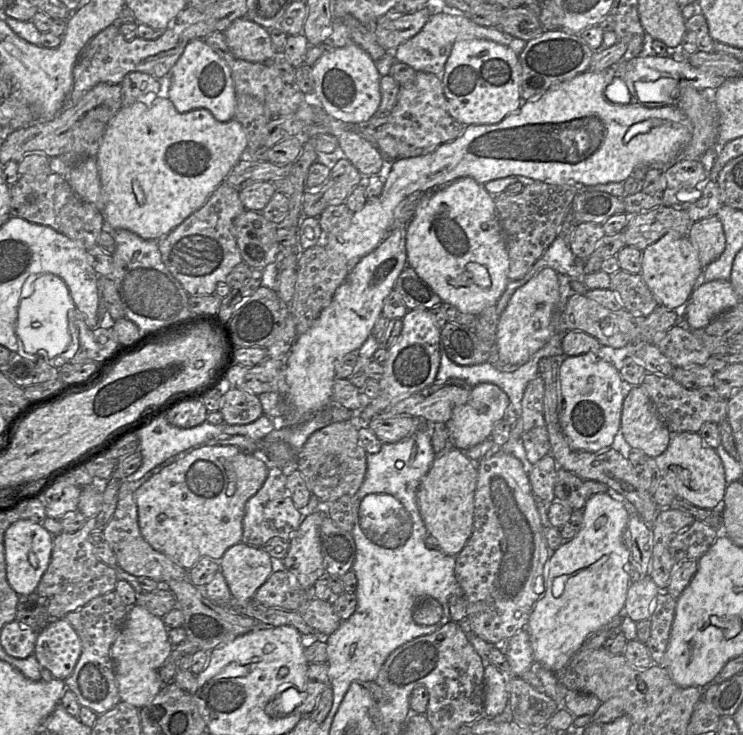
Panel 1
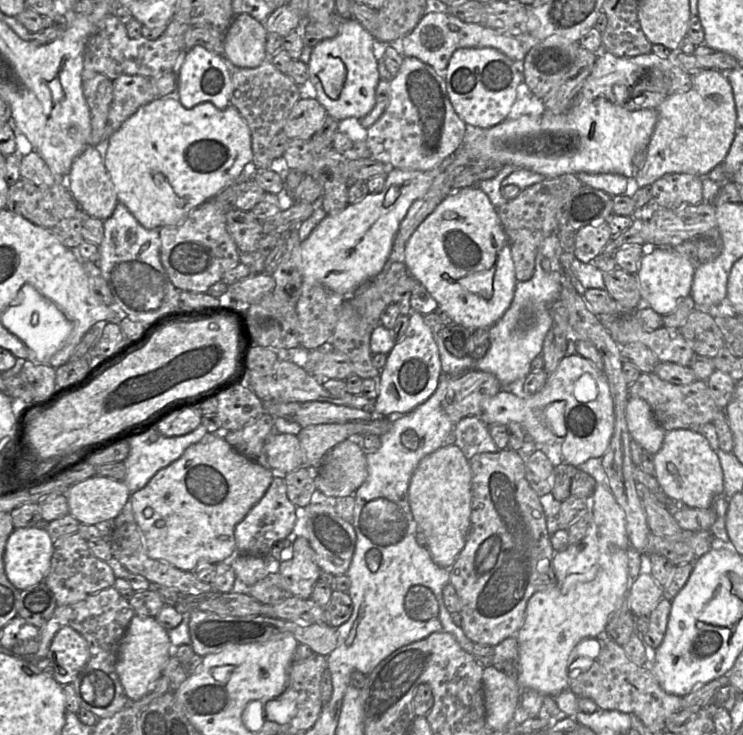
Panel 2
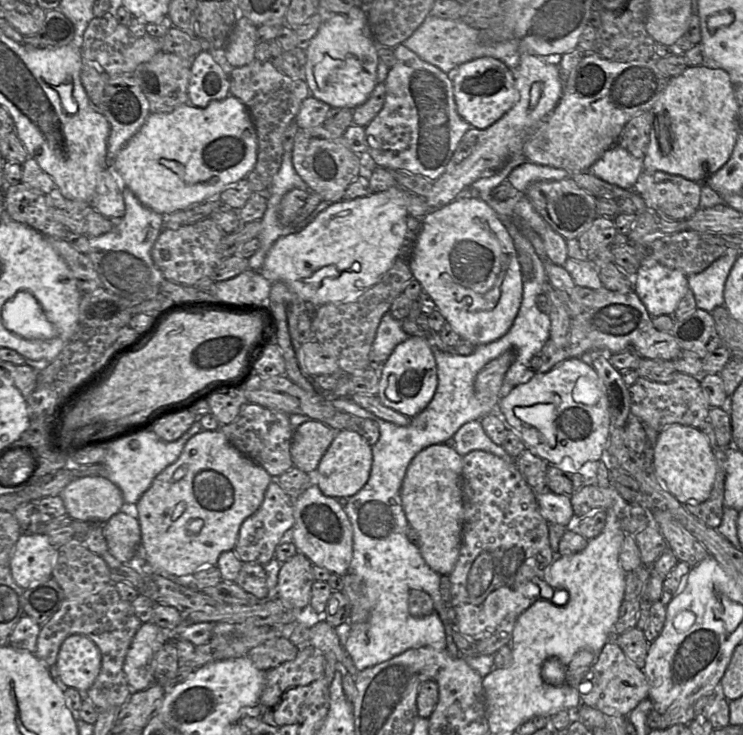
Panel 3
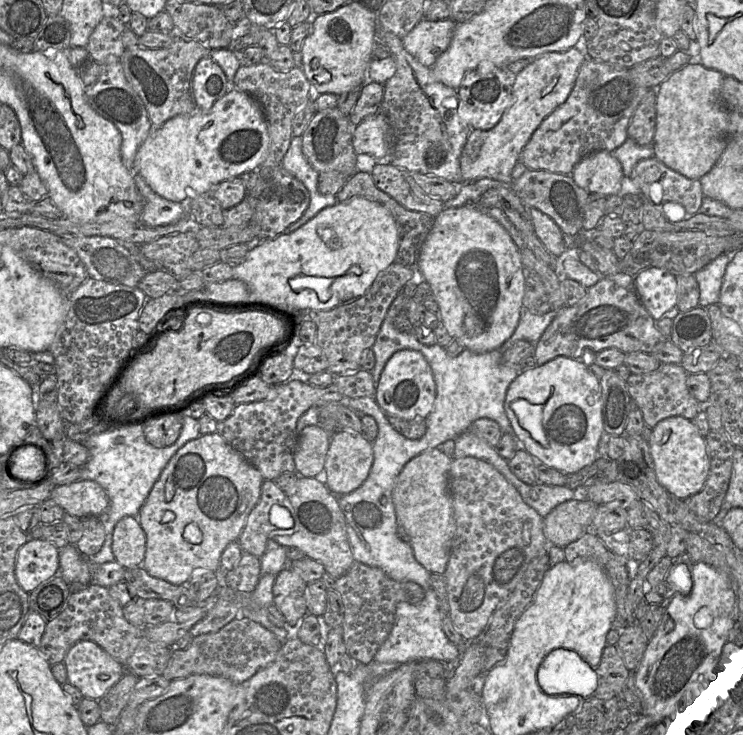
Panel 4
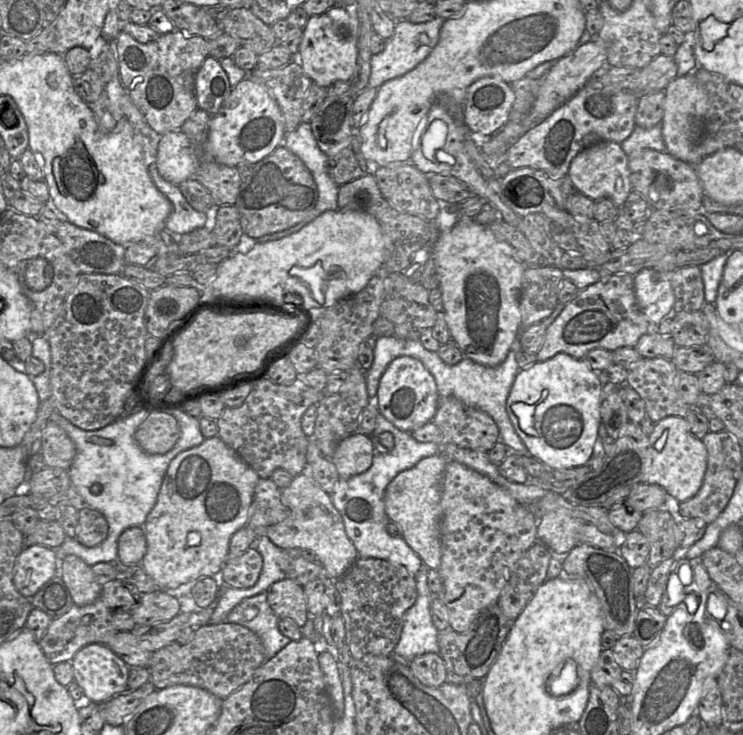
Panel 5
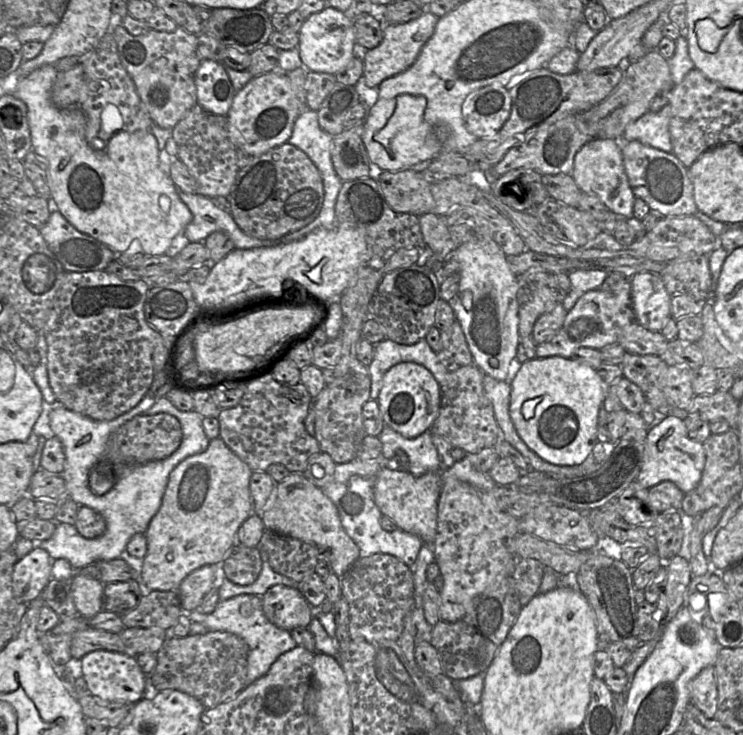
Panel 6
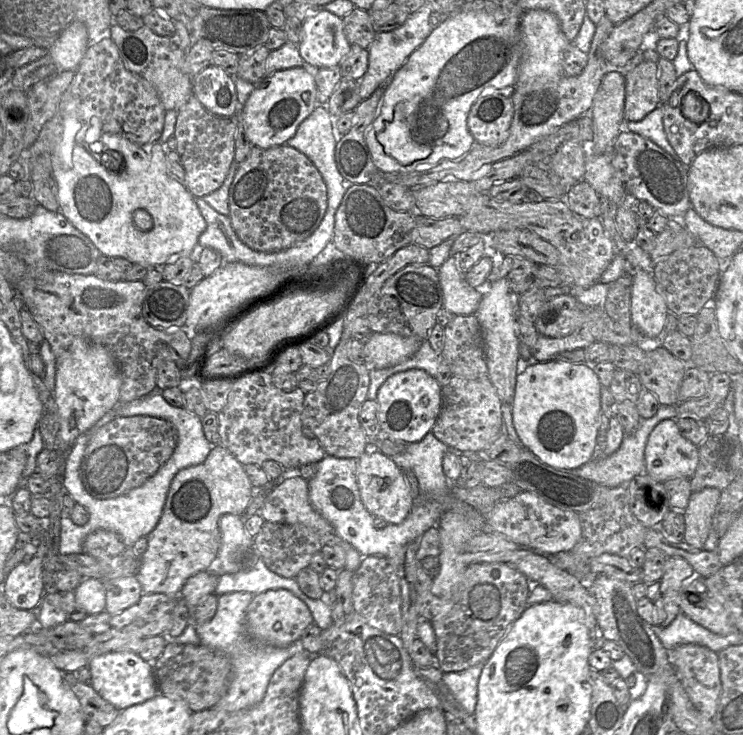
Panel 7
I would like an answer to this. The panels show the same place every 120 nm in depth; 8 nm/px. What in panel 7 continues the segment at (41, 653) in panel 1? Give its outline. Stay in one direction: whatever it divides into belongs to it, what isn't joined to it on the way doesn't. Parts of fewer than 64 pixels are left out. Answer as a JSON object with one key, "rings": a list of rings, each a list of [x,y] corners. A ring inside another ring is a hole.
{"rings":[[[117,651],[98,655],[89,662],[88,668],[92,675],[91,686],[120,711],[141,704],[159,693],[153,663],[144,661],[135,652]]]}

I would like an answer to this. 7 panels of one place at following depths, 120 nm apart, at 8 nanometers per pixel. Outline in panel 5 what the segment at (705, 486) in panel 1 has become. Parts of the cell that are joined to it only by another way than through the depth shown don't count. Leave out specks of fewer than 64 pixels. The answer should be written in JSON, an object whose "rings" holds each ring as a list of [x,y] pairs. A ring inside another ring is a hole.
{"rings":[[[666,416],[654,424],[648,436],[652,464],[641,483],[657,484],[674,503],[684,502],[697,494],[707,468],[707,450],[702,441],[694,437],[684,417]]]}

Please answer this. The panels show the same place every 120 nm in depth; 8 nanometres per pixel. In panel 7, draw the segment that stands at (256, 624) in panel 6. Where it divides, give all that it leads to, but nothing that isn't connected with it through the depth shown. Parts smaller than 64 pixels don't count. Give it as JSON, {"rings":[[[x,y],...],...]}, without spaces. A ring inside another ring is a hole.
{"rings":[[[232,592],[218,595],[215,616],[208,622],[195,627],[201,644],[225,653],[231,663],[232,674],[228,691],[215,706],[209,709],[235,712],[260,703],[276,669],[287,659],[298,653],[305,652],[301,640],[297,640],[287,647],[279,648],[261,642],[248,634],[246,629],[246,610],[253,596],[248,592]]]}

